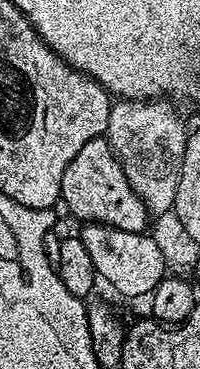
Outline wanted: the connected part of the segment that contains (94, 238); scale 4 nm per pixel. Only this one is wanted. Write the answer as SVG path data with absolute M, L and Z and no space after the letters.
M90 223L84 224L80 229L83 230L78 230L77 236L85 243L85 251L89 251L89 259L93 259L96 274L102 280L104 277L123 297L154 293L168 272L167 257L163 254L162 247L153 238L147 237L146 232L121 231L117 227Z

